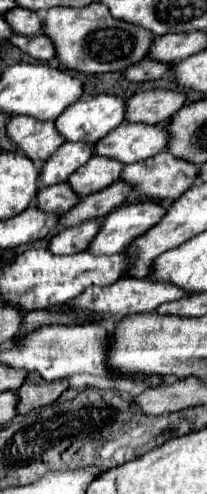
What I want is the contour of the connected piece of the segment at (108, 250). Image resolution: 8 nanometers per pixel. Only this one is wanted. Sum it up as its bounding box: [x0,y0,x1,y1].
[87,202,165,254]

